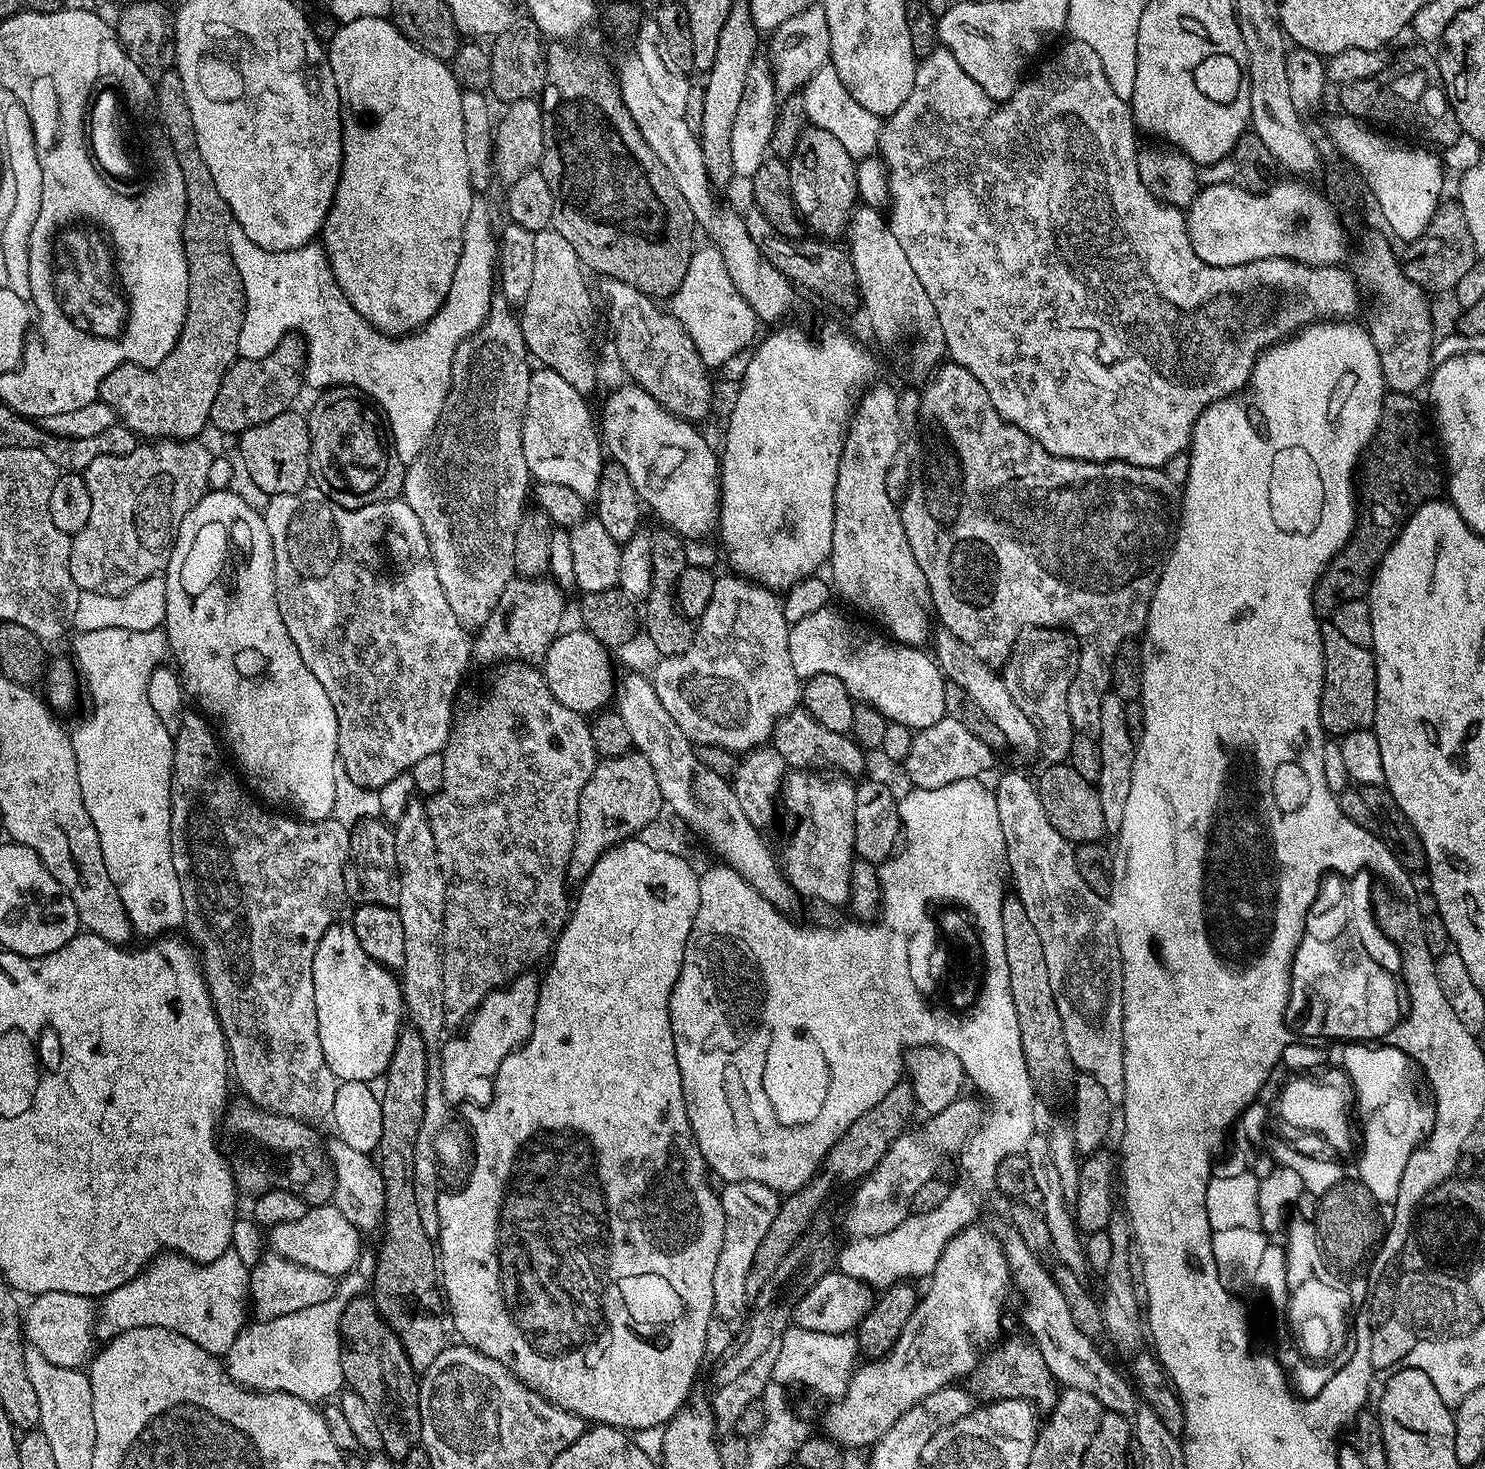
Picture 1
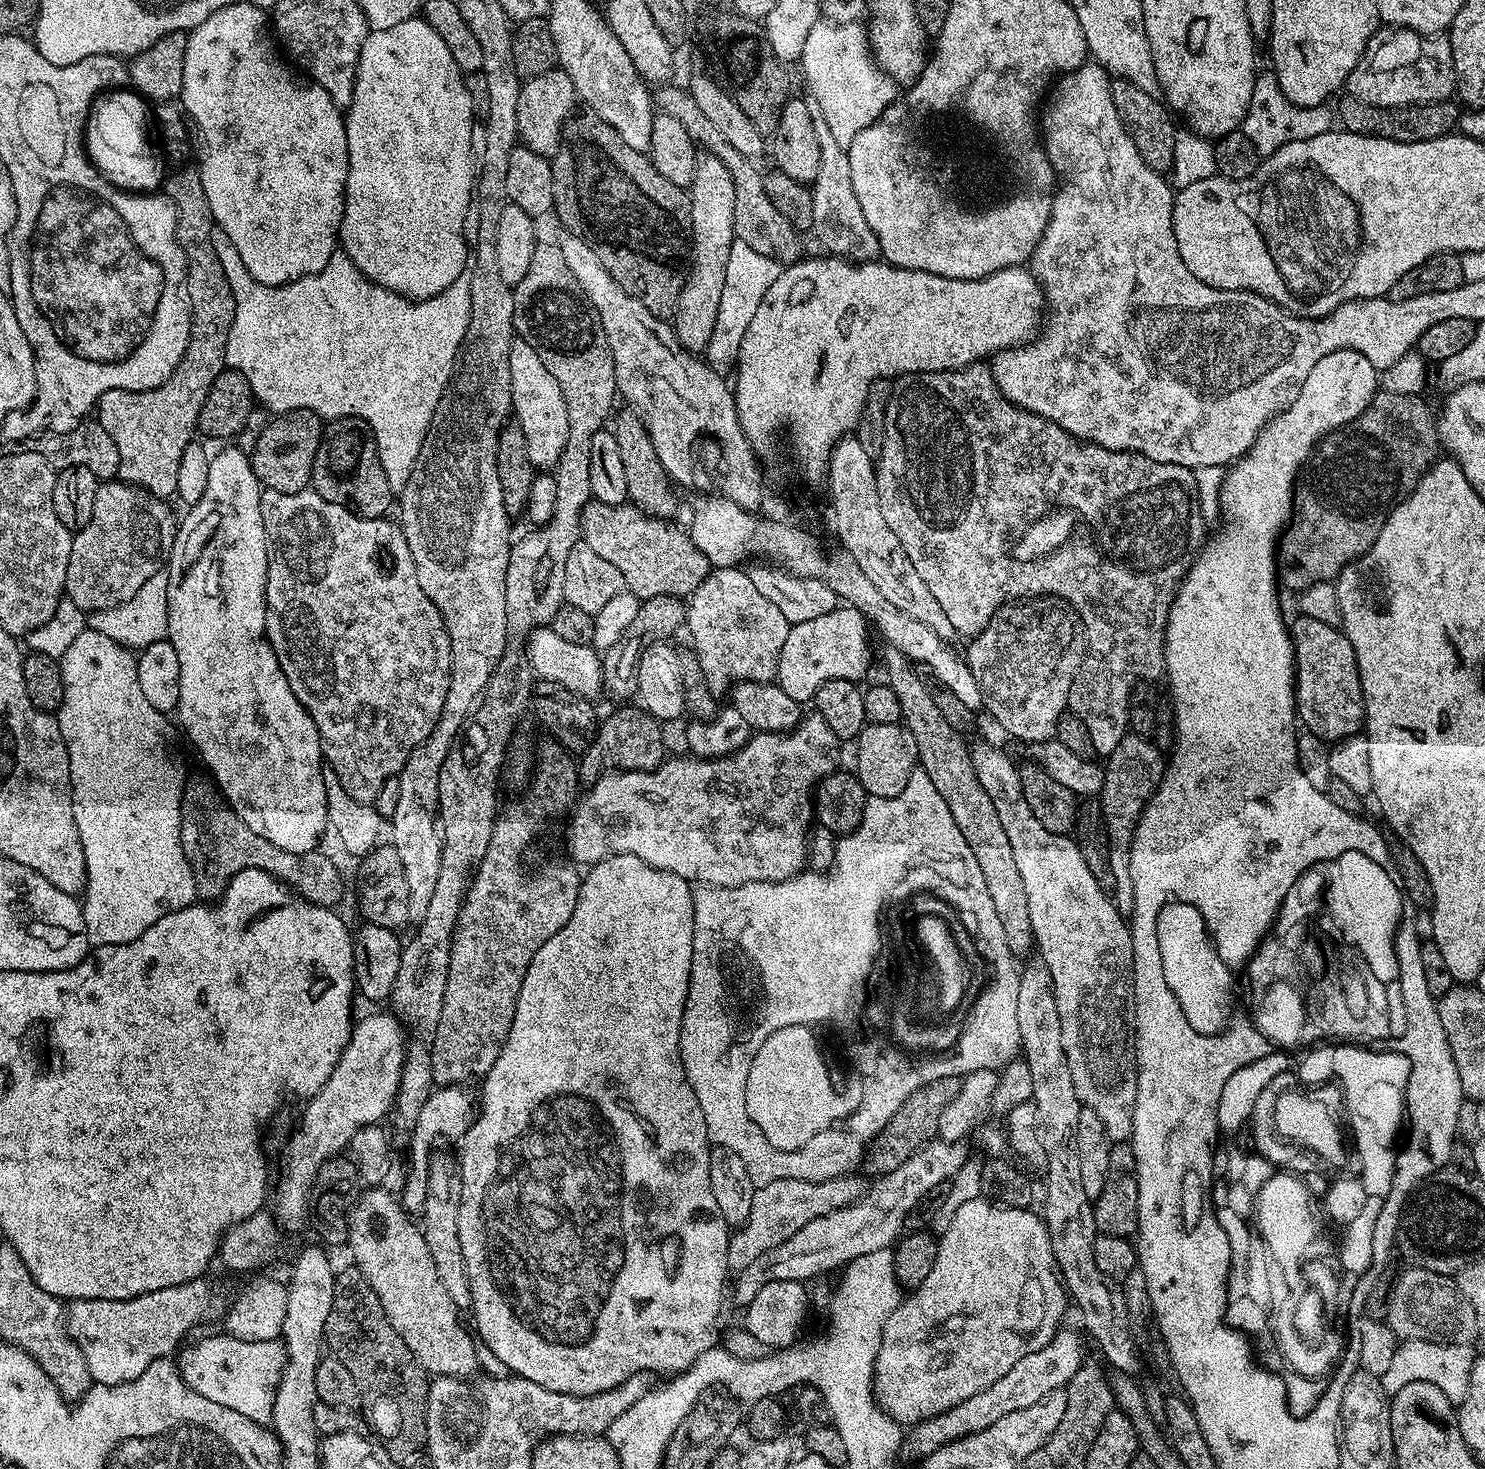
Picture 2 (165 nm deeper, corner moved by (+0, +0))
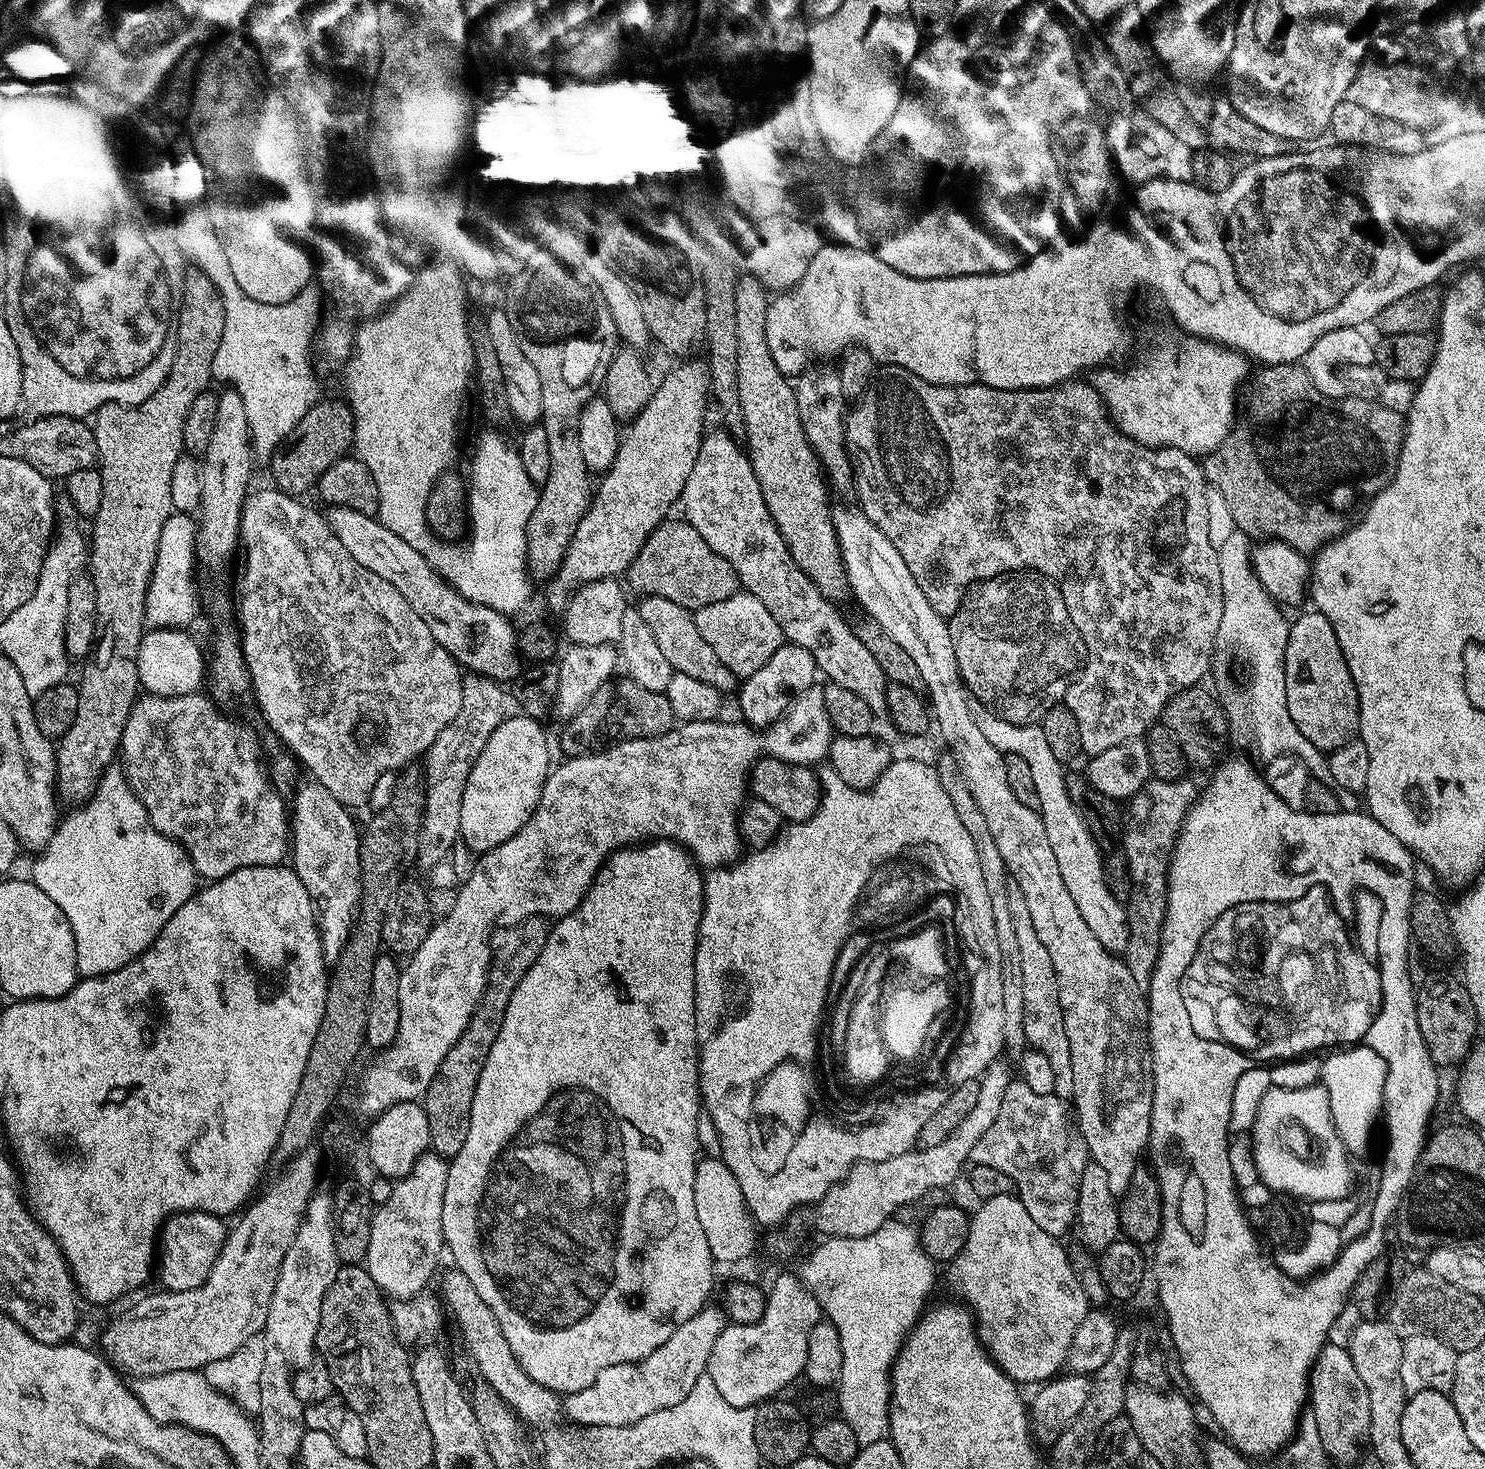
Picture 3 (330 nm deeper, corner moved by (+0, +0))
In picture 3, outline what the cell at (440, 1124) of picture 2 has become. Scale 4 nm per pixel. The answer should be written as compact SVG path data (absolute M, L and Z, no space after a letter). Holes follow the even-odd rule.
M433 1150L426 1151L414 1162L408 1176L393 1183L393 1194L390 1198L373 1211L366 1267L380 1290L393 1299L411 1299L419 1295L431 1276L437 1275L436 1267L440 1264L440 1251L443 1253L446 1248L442 1234L442 1194L446 1194L448 1166L449 1161L445 1157Z

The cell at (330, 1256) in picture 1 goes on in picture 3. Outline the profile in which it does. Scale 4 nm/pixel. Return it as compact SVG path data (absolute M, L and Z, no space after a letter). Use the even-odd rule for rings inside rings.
M178 1212L168 1217L158 1237L159 1287L169 1292L194 1290L206 1282L210 1270L218 1262L229 1229L225 1221L209 1212Z

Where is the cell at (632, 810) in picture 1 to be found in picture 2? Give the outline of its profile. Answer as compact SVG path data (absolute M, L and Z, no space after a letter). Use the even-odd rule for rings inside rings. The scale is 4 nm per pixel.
M635 710L636 712L616 712L613 716L608 716L599 721L596 729L596 735L592 741L588 743L588 748L585 750L578 760L578 780L581 785L591 786L596 780L601 780L602 777L610 772L652 772L663 764L666 759L664 753L664 732L661 721L655 716L648 715L643 710Z

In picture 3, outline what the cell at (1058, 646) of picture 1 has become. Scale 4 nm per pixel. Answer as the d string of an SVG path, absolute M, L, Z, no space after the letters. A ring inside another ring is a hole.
M1025 570L1022 572L1009 572L1003 576L995 576L989 580L982 580L973 584L964 596L963 602L953 616L947 617L948 629L950 630L950 642L954 642L954 658L958 662L960 676L970 693L971 699L991 710L996 716L1000 716L1006 722L1015 724L1034 724L1043 720L1046 710L1050 710L1055 704L1061 703L1066 690L1072 685L1074 677L1079 673L1086 660L1084 643L1070 618L1070 610L1066 610L1066 602L1058 590L1058 586L1048 577L1040 575L1039 572Z

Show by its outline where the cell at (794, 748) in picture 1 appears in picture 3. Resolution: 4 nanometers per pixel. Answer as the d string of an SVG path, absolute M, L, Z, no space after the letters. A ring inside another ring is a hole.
M645 596L639 601L638 611L642 622L650 626L650 634L654 634L654 642L662 649L666 662L673 672L681 672L689 678L698 678L698 682L706 682L706 686L714 686L722 694L735 693L738 688L738 678L714 654L710 642L698 634L693 613L689 609L678 606L678 602L670 602L670 598Z

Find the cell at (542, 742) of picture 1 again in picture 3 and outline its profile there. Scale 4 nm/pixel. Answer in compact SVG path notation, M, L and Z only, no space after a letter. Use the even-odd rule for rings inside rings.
M535 916L514 926L498 928L492 934L492 961L488 967L488 981L482 998L466 1030L462 1030L462 1038L458 1038L458 1042L450 1046L450 1054L442 1058L442 1066L438 1066L434 1082L430 1082L422 1098L426 1118L429 1119L431 1149L442 1157L456 1156L458 1150L462 1150L462 1142L466 1142L466 1134L470 1134L470 1110L474 1102L474 1090L478 1090L478 1078L482 1078L486 1058L490 1058L490 1046L494 1046L498 1030L502 1030L502 1018L506 1018L510 994L514 994L518 982L522 982L530 966L536 964L538 954L542 954L546 946L549 931L549 921L545 917Z

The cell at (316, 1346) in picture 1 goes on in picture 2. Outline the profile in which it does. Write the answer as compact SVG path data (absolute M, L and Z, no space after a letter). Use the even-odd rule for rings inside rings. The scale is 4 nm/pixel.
M227 1334L219 1335L208 1336L193 1348L185 1347L179 1353L180 1377L190 1390L202 1394L202 1398L210 1398L210 1402L218 1402L218 1406L238 1410L238 1414L250 1418L255 1424L267 1425L272 1418L276 1384L286 1359L283 1343L279 1339L242 1342Z

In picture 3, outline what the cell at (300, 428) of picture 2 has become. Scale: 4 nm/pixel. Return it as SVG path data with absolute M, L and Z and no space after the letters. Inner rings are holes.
M317 399L312 408L304 412L304 416L298 422L298 426L294 426L288 439L283 441L276 453L272 455L270 461L271 483L288 496L303 497L305 495L303 492L308 492L311 488L313 491L319 485L322 474L326 474L326 470L330 470L330 466L334 466L334 462L349 455L353 444L352 407L343 399Z

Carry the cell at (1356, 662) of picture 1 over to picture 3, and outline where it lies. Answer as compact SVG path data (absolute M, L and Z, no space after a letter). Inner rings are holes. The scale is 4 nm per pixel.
M1307 611L1288 626L1284 663L1286 710L1290 710L1290 718L1294 718L1294 726L1298 726L1303 736L1310 738L1320 752L1331 754L1338 746L1346 746L1346 742L1357 739L1360 699L1350 666L1346 666L1346 658L1342 658L1342 646L1338 634L1334 634L1334 626L1330 626L1321 612Z

